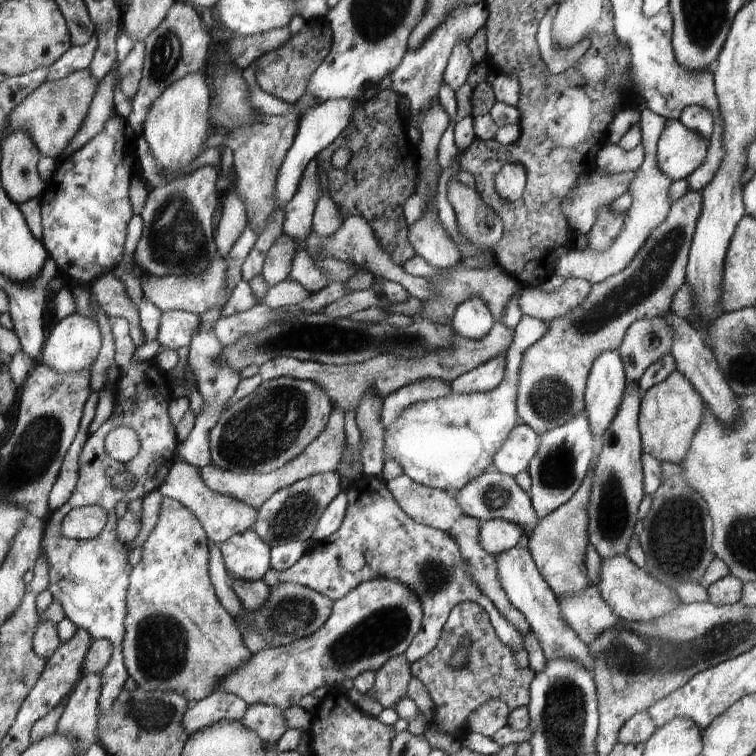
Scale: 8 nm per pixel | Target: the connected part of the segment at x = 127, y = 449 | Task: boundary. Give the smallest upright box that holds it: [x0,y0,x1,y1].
[106,426,142,464]

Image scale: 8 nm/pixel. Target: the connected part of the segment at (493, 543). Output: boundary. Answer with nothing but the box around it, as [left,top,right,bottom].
[478,519,522,557]

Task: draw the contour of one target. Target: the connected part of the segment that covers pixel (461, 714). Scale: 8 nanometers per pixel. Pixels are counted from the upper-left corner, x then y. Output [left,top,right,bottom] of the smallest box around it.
[409,601,536,742]

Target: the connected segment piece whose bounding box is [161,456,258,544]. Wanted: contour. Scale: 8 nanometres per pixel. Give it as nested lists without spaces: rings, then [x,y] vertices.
[[[178,456],[173,471],[170,473],[166,484],[162,486],[161,491],[164,496],[170,496],[176,500],[182,501],[186,506],[189,506],[196,516],[205,525],[206,532],[211,540],[216,543],[224,544],[228,540],[233,539],[234,535],[240,535],[248,531],[254,523],[257,522],[258,511],[232,496],[226,494],[218,494],[214,492],[204,476],[202,476],[202,469],[198,465],[190,464],[188,460],[182,460],[182,456]]]

